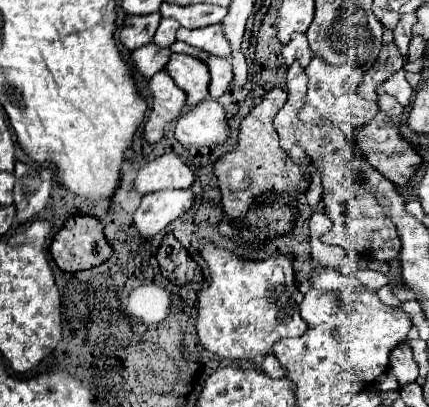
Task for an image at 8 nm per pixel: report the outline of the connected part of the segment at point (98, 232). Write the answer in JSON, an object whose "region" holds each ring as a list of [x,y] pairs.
{"region":[[[94,217],[68,219],[50,245],[50,255],[62,271],[92,269],[106,263],[112,253],[104,225]]]}

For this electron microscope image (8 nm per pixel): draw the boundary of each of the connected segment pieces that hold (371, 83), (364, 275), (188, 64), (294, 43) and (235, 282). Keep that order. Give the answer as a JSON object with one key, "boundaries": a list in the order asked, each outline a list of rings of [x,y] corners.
{"boundaries":[[[[394,43],[382,45],[378,59],[376,59],[374,65],[364,73],[362,83],[360,83],[360,87],[358,87],[358,93],[360,93],[364,99],[376,101],[376,87],[378,87],[382,81],[386,81],[394,71],[402,69],[402,65],[404,65],[404,57],[402,57],[400,51],[396,49],[396,45],[394,45]]],[[[370,269],[358,271],[356,277],[358,277],[360,281],[364,281],[364,283],[366,283],[368,287],[372,287],[372,289],[380,289],[380,287],[384,287],[384,285],[388,283],[388,277],[386,277],[384,273],[380,273],[380,271],[370,271]]],[[[174,53],[166,65],[166,71],[172,75],[176,85],[188,95],[186,99],[188,107],[194,107],[196,103],[208,97],[210,73],[200,59]]],[[[294,33],[292,41],[288,41],[288,45],[282,47],[282,55],[286,59],[286,65],[292,65],[292,61],[300,61],[302,67],[308,67],[310,59],[312,59],[312,51],[308,49],[308,39],[304,33]]],[[[206,245],[200,251],[210,269],[210,285],[198,291],[198,337],[200,343],[222,359],[256,359],[270,351],[272,343],[282,337],[300,337],[306,331],[306,323],[300,317],[302,295],[294,285],[292,259],[288,255],[270,255],[268,259],[246,259],[218,247]]]]}

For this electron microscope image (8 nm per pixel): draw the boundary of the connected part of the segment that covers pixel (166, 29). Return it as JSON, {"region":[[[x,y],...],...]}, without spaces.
{"region":[[[162,19],[158,25],[158,31],[154,35],[154,43],[160,47],[170,47],[176,41],[176,31],[178,31],[180,23],[172,21],[172,19]]]}

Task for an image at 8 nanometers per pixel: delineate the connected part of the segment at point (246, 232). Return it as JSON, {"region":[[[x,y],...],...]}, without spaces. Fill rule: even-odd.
{"region":[[[282,87],[270,89],[262,101],[242,119],[240,131],[238,131],[238,143],[232,151],[224,153],[214,163],[214,173],[218,177],[218,185],[222,191],[222,205],[226,219],[220,225],[222,235],[244,243],[258,243],[274,235],[284,235],[292,227],[294,211],[288,207],[288,201],[300,193],[306,185],[304,169],[292,161],[292,157],[280,147],[280,137],[274,129],[274,115],[278,109],[286,103],[286,91]],[[274,191],[278,197],[278,203],[272,203],[272,199],[264,199],[264,205],[256,207],[252,203],[254,197]]]}

